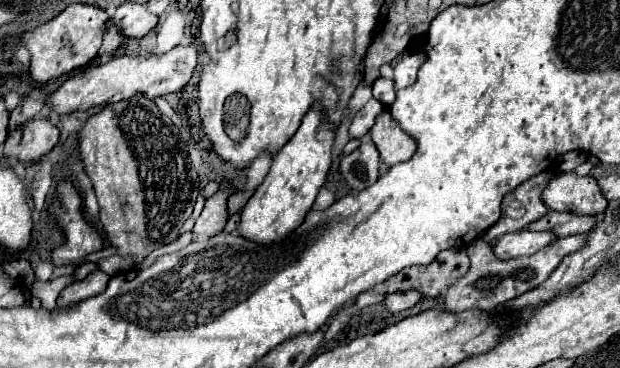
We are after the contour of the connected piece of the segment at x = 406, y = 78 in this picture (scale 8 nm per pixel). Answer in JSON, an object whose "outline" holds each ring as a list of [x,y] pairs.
{"outline":[[[406,53],[398,59],[396,67],[394,67],[394,83],[396,89],[404,89],[408,85],[412,85],[412,81],[416,81],[416,73],[420,69],[420,65],[426,61],[424,53]]]}

